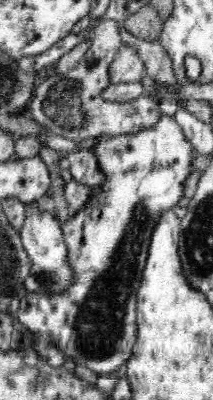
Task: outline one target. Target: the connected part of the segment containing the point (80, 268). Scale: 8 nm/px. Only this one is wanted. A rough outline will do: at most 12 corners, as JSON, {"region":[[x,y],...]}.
{"region":[[172,116],[92,145],[107,173],[62,223],[72,287],[16,319],[117,371],[152,229],[196,159]]}

